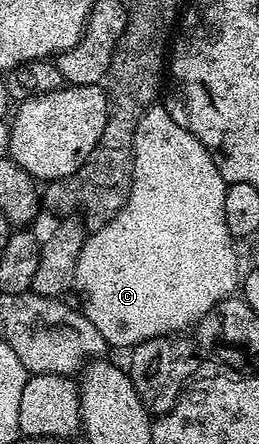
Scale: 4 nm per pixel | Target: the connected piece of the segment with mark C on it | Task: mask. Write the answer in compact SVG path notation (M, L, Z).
M155 103L146 113L141 116L135 127L135 143L133 144L133 186L129 192L129 198L124 207L106 223L101 229L94 229L88 234L83 243L83 251L79 251L79 263L75 263L75 289L81 292L85 298L79 302L87 319L99 327L99 335L103 335L106 346L117 349L132 350L133 346L139 345L147 339L156 337L168 337L170 335L181 335L192 327L196 321L204 322L213 308L225 297L232 297L239 289L239 273L237 277L237 249L235 239L227 231L227 219L223 215L223 199L227 183L223 175L219 175L219 167L215 167L215 159L175 119L171 119L168 108L164 104Z

